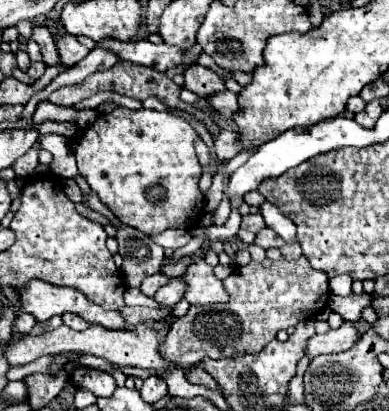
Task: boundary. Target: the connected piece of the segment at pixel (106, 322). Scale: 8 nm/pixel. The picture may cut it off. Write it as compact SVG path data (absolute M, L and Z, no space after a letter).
M32 280L28 284L28 288L24 292L20 292L20 300L22 300L24 312L32 314L36 318L36 322L46 322L54 314L74 312L74 314L80 314L82 318L86 318L90 324L98 324L98 326L104 326L104 328L110 328L110 330L126 330L128 328L124 316L118 310L102 310L100 306L92 304L84 294L80 294L80 290L74 290L74 288L64 288L64 286L46 284L42 280Z

